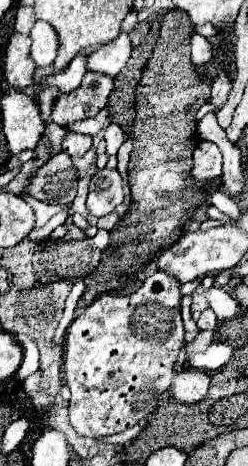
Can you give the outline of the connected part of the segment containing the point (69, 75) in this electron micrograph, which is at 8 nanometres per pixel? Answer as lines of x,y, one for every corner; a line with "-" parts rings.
85,53
77,55
63,71
51,73
47,77
41,77
33,85
33,99
39,99
43,87
57,87
61,93
69,93
81,85
81,79
85,75

